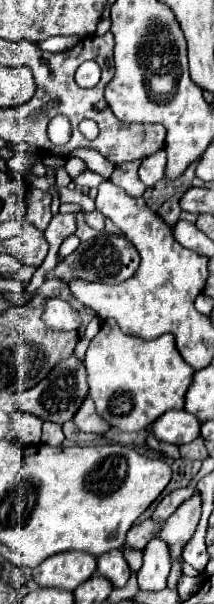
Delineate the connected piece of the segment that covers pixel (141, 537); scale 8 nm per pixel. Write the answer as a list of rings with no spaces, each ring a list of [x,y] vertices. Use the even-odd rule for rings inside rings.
[[[148,518],[148,520],[144,520],[144,522],[140,522],[140,524],[134,524],[130,530],[128,530],[128,534],[126,534],[126,544],[124,546],[128,546],[128,548],[132,548],[132,550],[142,550],[144,546],[146,546],[146,542],[154,536],[154,532],[158,532],[160,530],[160,526],[158,526],[158,522],[154,522],[152,518]]]

